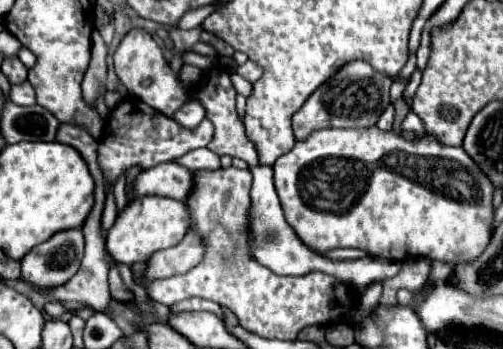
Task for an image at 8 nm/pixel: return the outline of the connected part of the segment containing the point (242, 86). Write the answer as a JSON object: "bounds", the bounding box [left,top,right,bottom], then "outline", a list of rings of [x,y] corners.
{"bounds":[232,73,252,97],"outline":[[[234,73],[234,75],[232,75],[232,83],[234,83],[234,87],[236,87],[236,91],[238,91],[240,95],[248,97],[248,95],[252,93],[252,83],[250,83],[250,81],[246,81],[244,77],[240,77],[238,73]]]}

